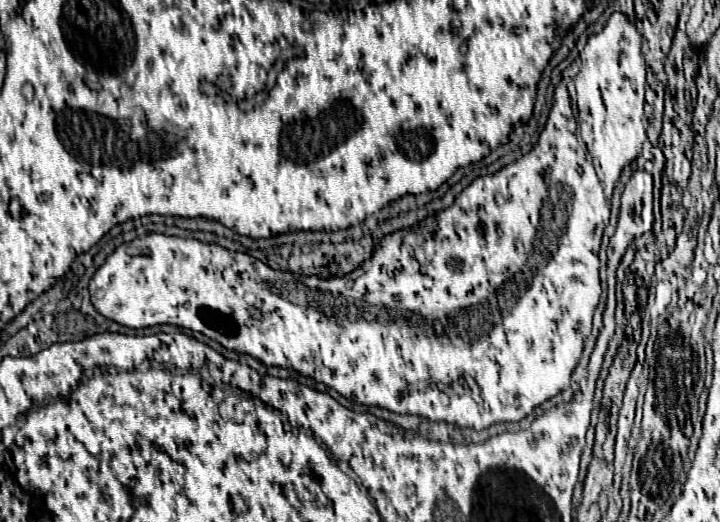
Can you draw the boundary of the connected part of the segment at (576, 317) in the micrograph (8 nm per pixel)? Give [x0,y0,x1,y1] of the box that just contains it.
[89,12,647,430]

